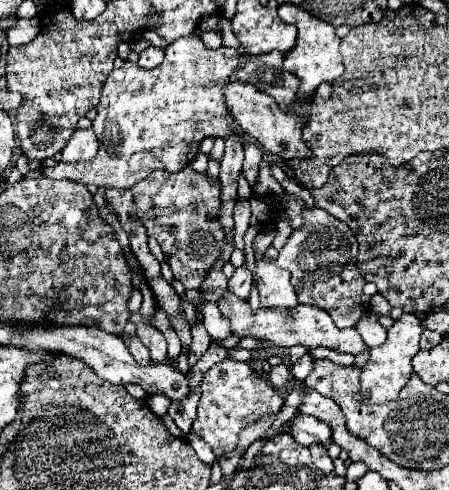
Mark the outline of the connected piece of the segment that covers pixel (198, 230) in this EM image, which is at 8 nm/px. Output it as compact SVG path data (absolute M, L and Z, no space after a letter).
M190 166L176 174L152 172L144 180L132 186L136 214L144 222L148 236L154 236L172 266L172 272L184 288L200 288L204 276L218 262L222 248L226 246L226 234L218 220L220 216L220 180L210 180L206 174L194 172Z

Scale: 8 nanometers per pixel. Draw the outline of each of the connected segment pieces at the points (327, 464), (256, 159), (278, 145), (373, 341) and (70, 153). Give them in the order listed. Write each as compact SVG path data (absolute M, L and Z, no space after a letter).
M314 444L314 446L310 446L310 452L312 452L312 464L314 464L314 468L318 468L322 474L326 474L326 472L332 472L332 470L334 470L332 458L328 456L326 448L322 448L322 446Z
M244 144L244 174L250 182L250 186L256 182L256 176L258 176L258 164L262 160L262 154L260 154L260 148L256 144Z
M238 80L226 82L224 98L226 98L226 106L230 108L230 112L234 114L234 118L242 126L242 130L246 134L250 134L252 138L256 138L256 142L260 146L264 146L268 152L280 154L284 160L310 156L310 148L306 148L306 142L302 142L304 122L302 122L300 114L294 114L294 112L290 114L290 112L280 110L278 106L272 106L270 104L270 94L258 90L252 84L242 84Z
M368 312L368 314L356 324L356 330L360 332L360 336L362 336L362 340L366 342L368 348L378 346L378 344L382 344L382 342L386 340L386 328L382 328L382 326L378 324L378 318L376 318L372 312Z
M76 130L62 150L62 162L84 162L98 154L98 140L94 130Z

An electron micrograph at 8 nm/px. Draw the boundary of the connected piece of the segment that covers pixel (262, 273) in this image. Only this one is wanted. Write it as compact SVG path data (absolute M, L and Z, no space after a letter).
M256 256L256 262L258 262L256 280L258 280L262 308L274 306L288 312L290 308L296 308L298 300L290 284L290 272L276 268L274 262L264 262L264 256Z

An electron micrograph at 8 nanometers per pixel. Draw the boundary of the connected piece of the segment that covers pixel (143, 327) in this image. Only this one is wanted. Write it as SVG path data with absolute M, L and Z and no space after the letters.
M142 322L136 326L136 334L142 340L142 344L150 350L152 362L166 360L166 340L164 340L162 332L158 332L150 322Z

